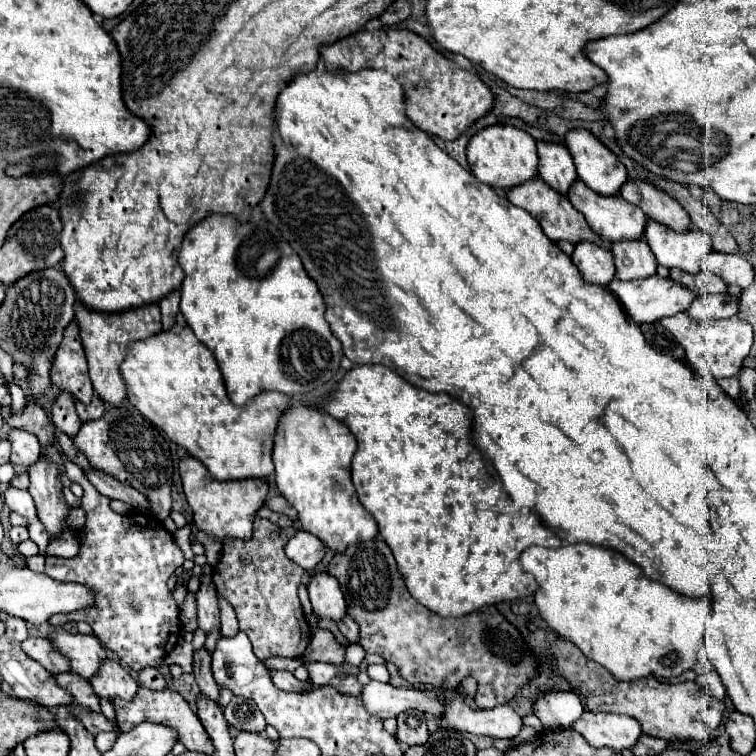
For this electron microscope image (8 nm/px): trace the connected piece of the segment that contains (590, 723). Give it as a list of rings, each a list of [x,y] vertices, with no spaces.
[[[585,711],[571,729],[583,735],[593,747],[611,747],[615,751],[631,749],[641,735],[641,725],[633,717],[615,713]]]

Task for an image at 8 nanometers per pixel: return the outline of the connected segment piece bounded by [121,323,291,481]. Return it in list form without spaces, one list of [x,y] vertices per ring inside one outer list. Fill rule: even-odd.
[[[175,323],[169,331],[159,331],[157,335],[151,335],[147,339],[129,343],[127,357],[121,363],[121,377],[125,381],[127,399],[131,401],[131,405],[151,423],[161,427],[171,441],[185,447],[189,455],[199,459],[217,481],[249,477],[263,479],[274,472],[273,435],[277,429],[277,419],[287,409],[291,399],[283,393],[267,391],[259,393],[255,401],[249,401],[243,407],[235,407],[225,393],[225,383],[221,379],[213,353],[193,335],[187,325],[181,327]]]

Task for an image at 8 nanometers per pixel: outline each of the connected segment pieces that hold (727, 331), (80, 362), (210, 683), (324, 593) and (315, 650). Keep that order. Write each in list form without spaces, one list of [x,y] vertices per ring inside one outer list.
[[[677,313],[673,317],[663,317],[659,321],[667,327],[675,339],[683,345],[687,363],[699,377],[733,377],[739,373],[743,359],[749,355],[753,345],[753,329],[749,323],[739,319],[723,319],[723,321],[693,321],[687,313]]]
[[[71,321],[63,331],[63,341],[51,367],[51,383],[61,391],[73,393],[73,397],[83,403],[89,403],[93,397],[93,385],[87,373],[87,361],[77,321]]]
[[[205,647],[195,651],[193,675],[197,679],[197,685],[199,685],[201,693],[207,695],[213,701],[219,701],[219,687],[217,687],[217,683],[213,679],[213,673],[211,673],[211,653]]]
[[[329,573],[311,575],[307,591],[309,591],[309,599],[315,615],[339,621],[347,613],[345,597],[341,593],[339,581],[333,575]]]
[[[315,629],[303,661],[325,661],[339,667],[345,663],[345,647],[335,639],[331,631]]]

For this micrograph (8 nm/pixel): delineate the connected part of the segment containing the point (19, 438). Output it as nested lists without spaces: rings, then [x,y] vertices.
[[[11,429],[9,433],[9,443],[11,443],[11,463],[19,467],[29,467],[31,463],[37,461],[39,457],[39,441],[35,435]]]

